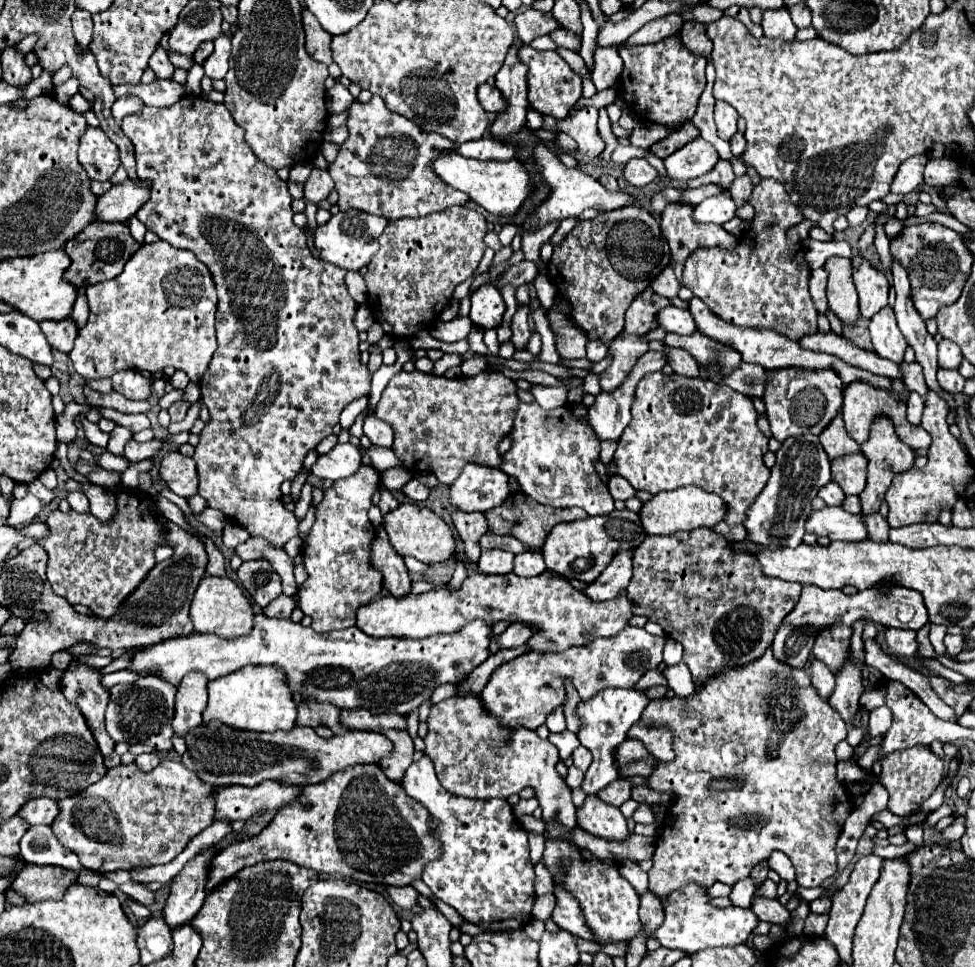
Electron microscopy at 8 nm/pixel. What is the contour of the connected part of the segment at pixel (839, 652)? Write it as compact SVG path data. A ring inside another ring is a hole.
M831 625L817 635L813 655L837 675L847 663L849 645L851 645L851 627Z

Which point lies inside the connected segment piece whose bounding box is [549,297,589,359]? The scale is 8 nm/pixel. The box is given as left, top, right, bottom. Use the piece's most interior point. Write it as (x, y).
(570, 342)

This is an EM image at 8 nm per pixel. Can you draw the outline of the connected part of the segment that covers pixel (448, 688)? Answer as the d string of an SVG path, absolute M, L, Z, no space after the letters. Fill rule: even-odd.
M447 683L435 688L430 697L431 704L437 704L456 694L457 684Z

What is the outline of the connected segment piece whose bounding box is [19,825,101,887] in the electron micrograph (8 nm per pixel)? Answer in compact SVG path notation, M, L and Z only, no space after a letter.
M36 825L29 828L19 842L22 858L30 864L57 865L73 869L77 873L83 871L83 883L89 887L97 887L101 875L87 873L87 869L77 861L77 855L65 849L55 837L51 827Z

